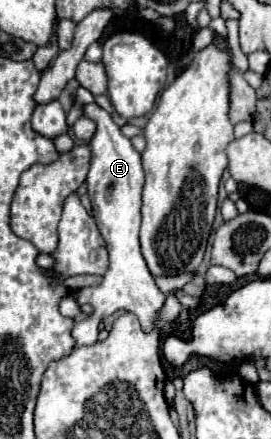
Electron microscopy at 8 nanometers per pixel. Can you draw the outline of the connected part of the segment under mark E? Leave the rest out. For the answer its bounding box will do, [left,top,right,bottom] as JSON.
[71,103,163,347]

